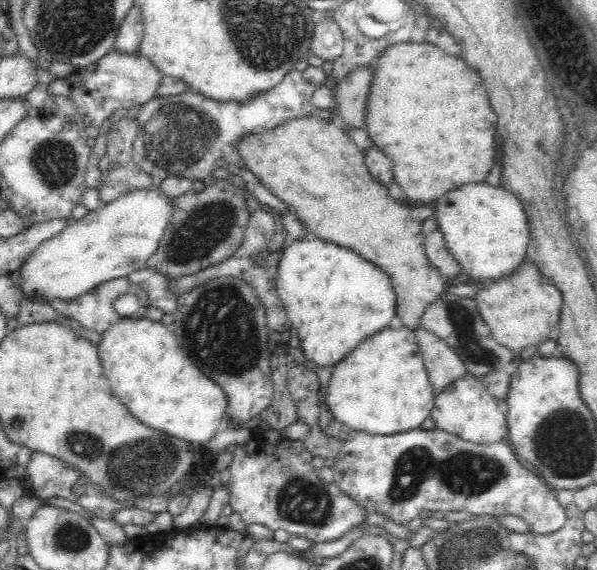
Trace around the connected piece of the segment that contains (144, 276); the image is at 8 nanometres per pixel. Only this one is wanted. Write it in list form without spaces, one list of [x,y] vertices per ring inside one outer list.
[[[149,267],[132,271],[127,276],[127,280],[137,284],[147,292],[149,306],[157,307],[163,313],[175,313],[177,309],[177,294],[171,290],[171,278],[151,269]]]

